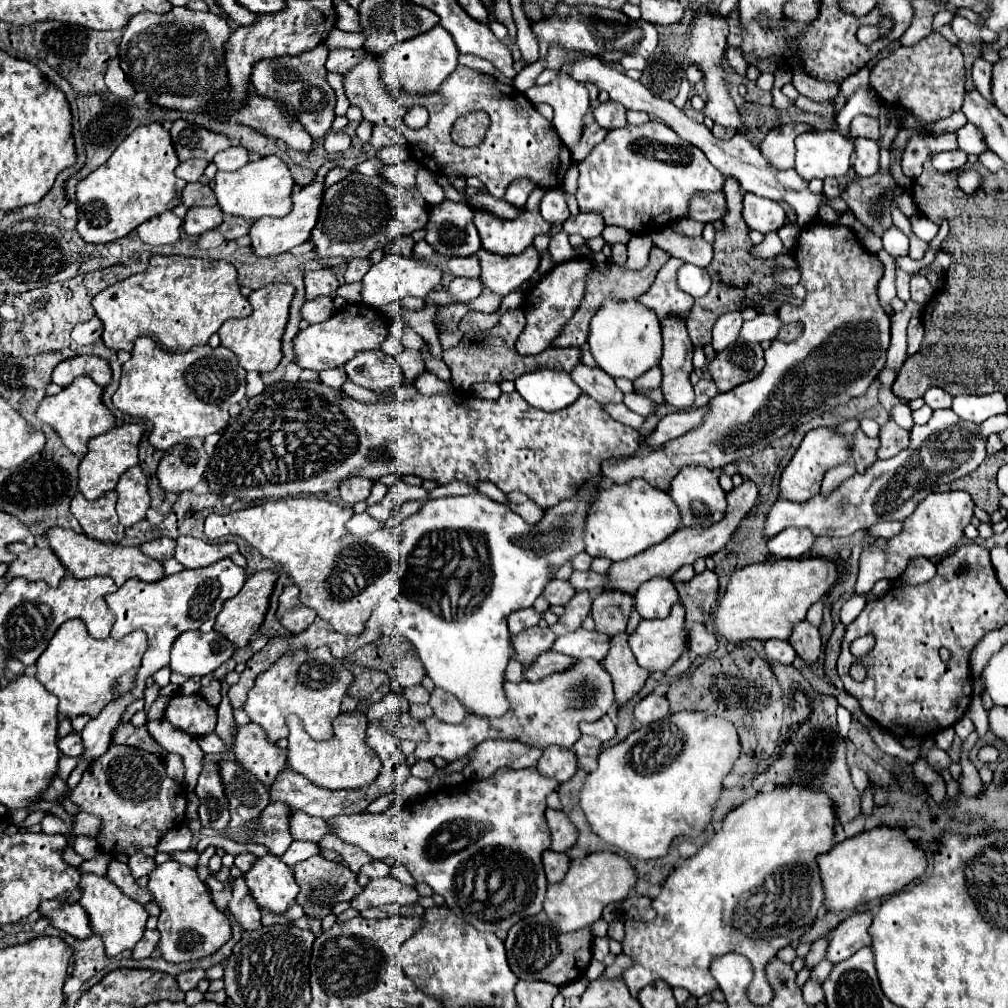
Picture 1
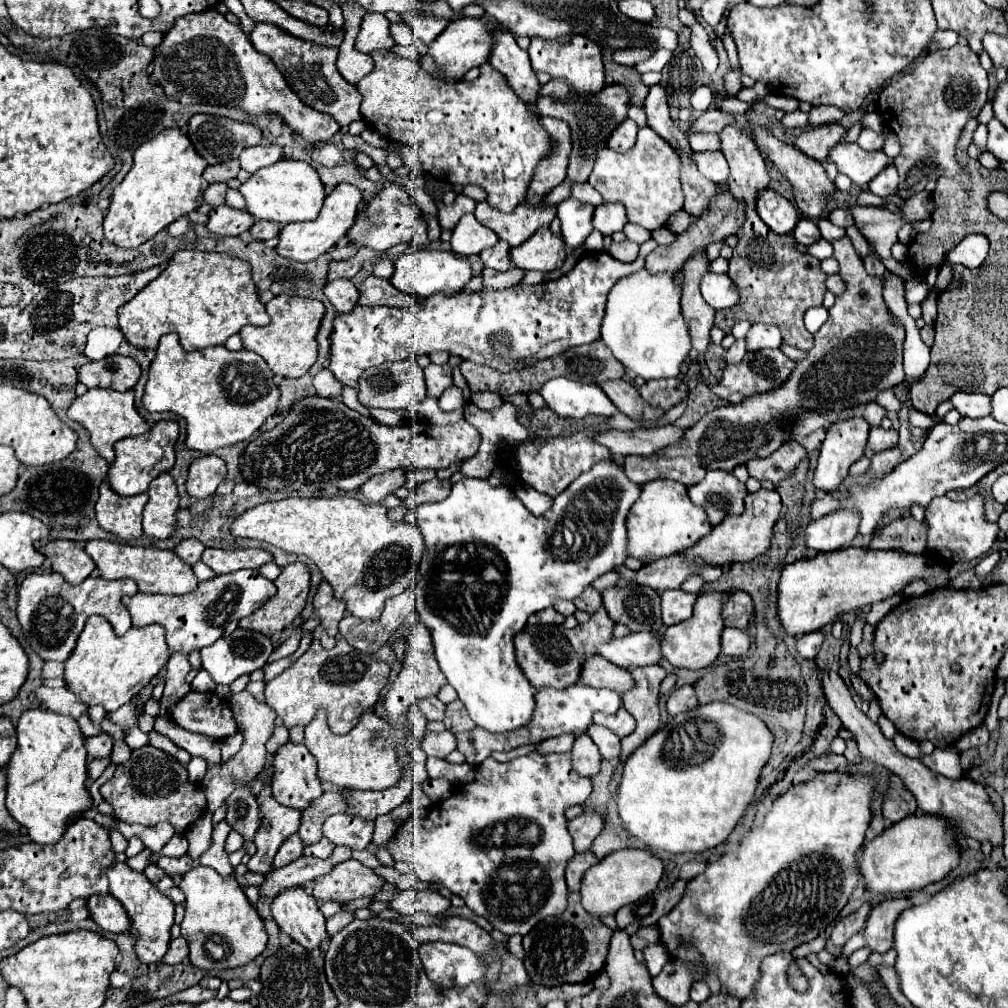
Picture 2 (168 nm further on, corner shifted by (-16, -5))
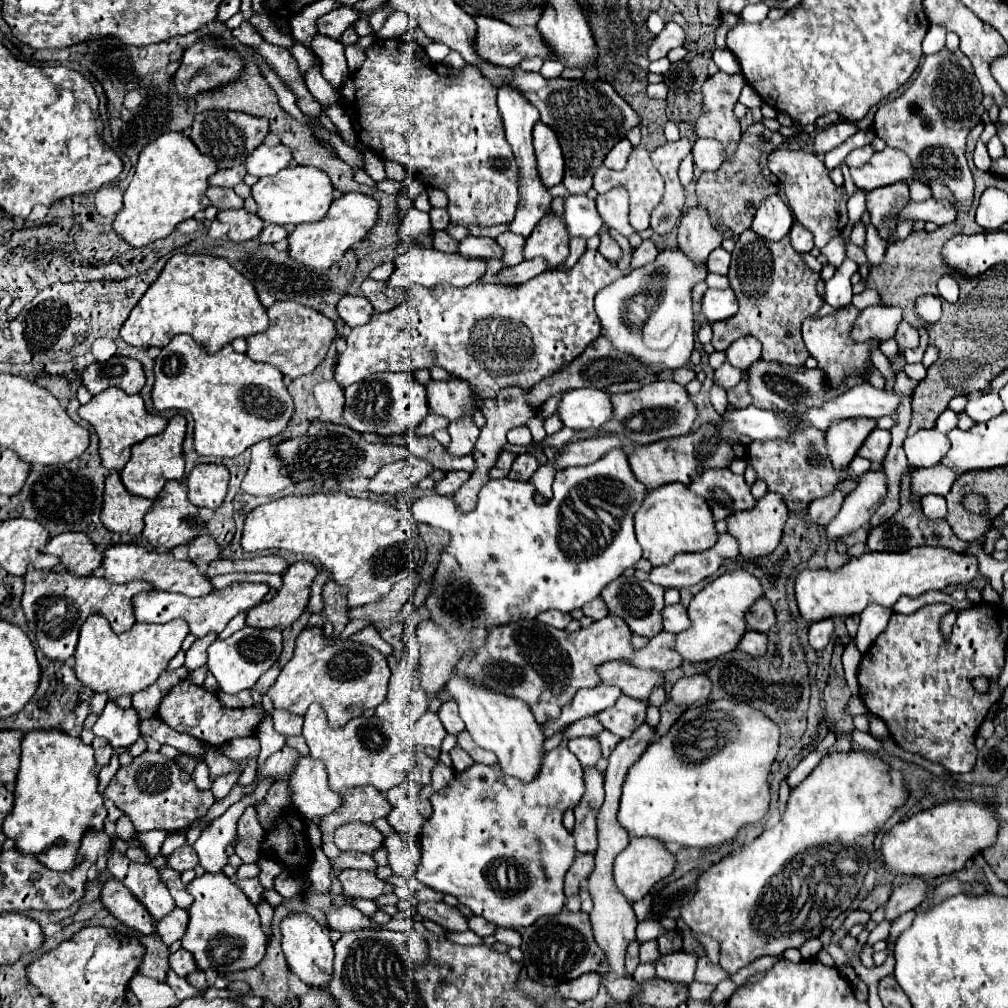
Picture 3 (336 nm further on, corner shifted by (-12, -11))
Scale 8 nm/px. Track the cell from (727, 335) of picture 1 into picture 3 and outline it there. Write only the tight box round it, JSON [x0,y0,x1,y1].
[714,362,742,390]

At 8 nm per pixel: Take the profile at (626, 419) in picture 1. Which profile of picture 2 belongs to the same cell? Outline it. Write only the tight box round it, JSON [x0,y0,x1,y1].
[540,378,618,418]

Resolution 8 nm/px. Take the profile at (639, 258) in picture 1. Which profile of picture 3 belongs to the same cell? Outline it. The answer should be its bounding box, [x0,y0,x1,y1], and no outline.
[334,240,658,400]

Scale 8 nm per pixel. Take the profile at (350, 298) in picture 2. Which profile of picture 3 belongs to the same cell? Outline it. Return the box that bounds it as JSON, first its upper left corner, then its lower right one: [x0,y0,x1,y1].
[338,294,374,328]

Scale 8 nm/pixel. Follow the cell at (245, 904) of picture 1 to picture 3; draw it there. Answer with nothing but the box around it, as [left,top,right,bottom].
[332,852,378,870]

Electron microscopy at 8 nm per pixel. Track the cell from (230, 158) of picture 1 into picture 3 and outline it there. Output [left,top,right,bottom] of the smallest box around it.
[246,144,292,178]

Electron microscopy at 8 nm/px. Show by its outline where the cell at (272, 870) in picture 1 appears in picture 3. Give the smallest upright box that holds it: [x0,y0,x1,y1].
[280,914,334,990]

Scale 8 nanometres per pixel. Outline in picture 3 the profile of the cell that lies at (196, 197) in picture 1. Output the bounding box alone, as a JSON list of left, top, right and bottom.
[206,188,244,210]

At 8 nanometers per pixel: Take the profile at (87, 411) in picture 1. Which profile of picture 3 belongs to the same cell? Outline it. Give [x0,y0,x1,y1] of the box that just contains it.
[80,388,168,472]

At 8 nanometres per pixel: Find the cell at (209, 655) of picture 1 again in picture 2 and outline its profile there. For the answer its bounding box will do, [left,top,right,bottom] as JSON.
[200,628,274,684]

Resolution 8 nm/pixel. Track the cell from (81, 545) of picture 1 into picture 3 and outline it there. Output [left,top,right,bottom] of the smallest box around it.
[104,544,214,596]

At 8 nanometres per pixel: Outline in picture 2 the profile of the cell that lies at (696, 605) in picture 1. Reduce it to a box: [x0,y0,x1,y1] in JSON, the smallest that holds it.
[722,590,754,630]

